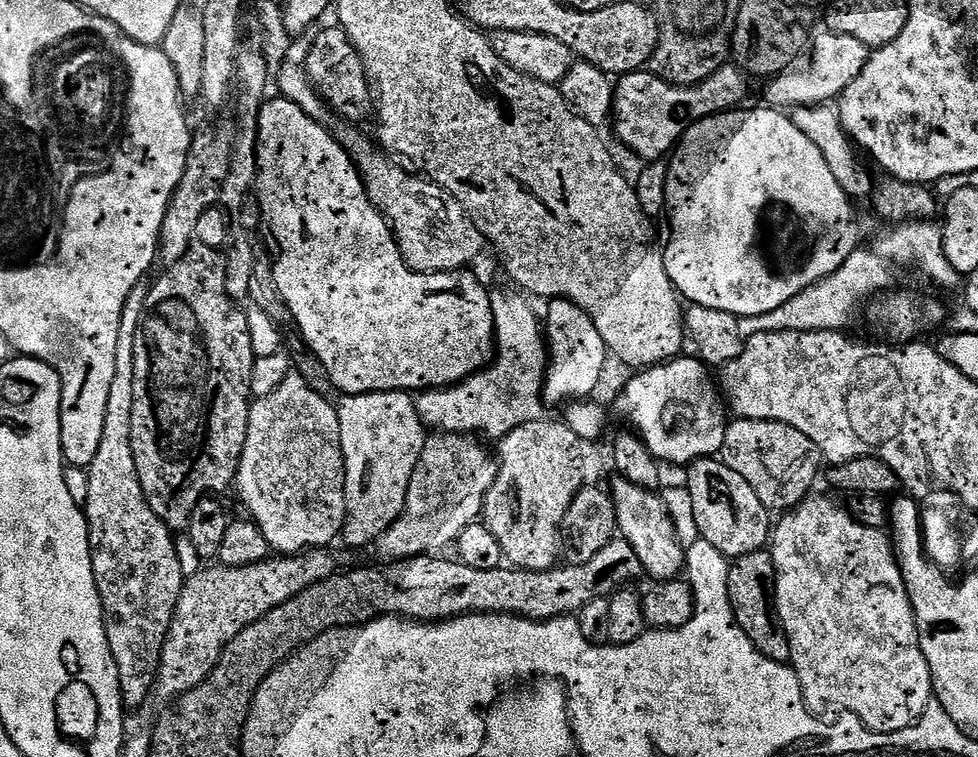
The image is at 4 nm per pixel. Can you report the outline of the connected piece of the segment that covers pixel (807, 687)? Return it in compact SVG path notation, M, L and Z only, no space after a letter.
M846 510L840 516L822 516L822 532L774 532L774 543L771 545L772 561L776 567L774 585L774 611L782 625L783 635L788 635L788 644L792 647L791 667L796 669L796 676L804 691L804 701L813 710L820 710L823 704L832 708L841 708L850 713L867 728L874 732L907 732L925 712L934 700L932 675L926 662L926 654L920 645L920 629L916 625L916 612L908 597L908 588L904 585L904 576L900 573L900 562L894 551L894 544L887 535L868 524L859 524Z

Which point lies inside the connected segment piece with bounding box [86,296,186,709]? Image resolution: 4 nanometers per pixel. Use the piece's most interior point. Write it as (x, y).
(137, 570)

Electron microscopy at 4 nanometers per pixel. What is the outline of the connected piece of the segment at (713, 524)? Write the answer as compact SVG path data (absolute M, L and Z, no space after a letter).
M705 458L695 461L687 472L686 487L694 502L694 518L702 539L710 546L718 546L724 556L735 558L761 551L769 543L774 528L774 520L768 517L770 510L738 470L730 470L723 459Z

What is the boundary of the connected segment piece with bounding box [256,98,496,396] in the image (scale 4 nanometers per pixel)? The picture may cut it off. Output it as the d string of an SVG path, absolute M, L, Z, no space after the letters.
M283 98L269 99L261 106L259 128L257 130L257 170L258 192L260 190L260 212L280 247L280 257L276 260L276 292L284 299L286 307L292 311L308 348L324 363L334 387L344 396L357 396L367 392L406 392L419 394L433 388L451 388L452 385L467 380L479 372L493 359L496 338L496 309L493 297L488 297L484 284L472 273L472 270L459 272L415 272L405 262L396 238L384 215L372 205L364 181L346 149L336 141L335 136L310 118L294 102Z

